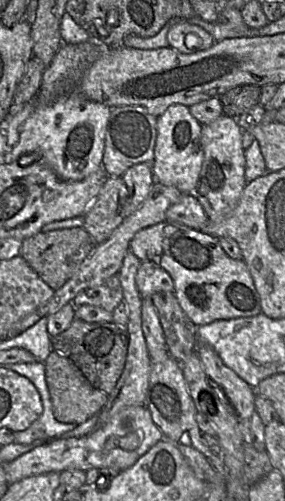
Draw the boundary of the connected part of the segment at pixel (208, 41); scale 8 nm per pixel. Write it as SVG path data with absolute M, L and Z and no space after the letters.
M182 20L171 26L167 42L168 47L183 54L192 54L210 48L215 41L203 28Z

